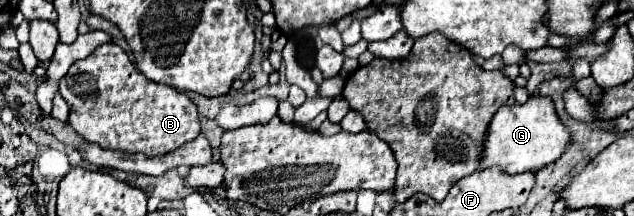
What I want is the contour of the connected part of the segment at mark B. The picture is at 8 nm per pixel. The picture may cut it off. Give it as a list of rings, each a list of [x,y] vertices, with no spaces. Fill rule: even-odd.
[[[112,43],[112,45],[100,45],[100,47],[96,47],[96,51],[94,51],[94,53],[92,53],[92,55],[88,55],[88,57],[86,57],[86,59],[82,59],[82,61],[78,61],[78,63],[76,63],[76,65],[74,65],[74,71],[72,71],[72,73],[68,73],[68,83],[66,83],[66,77],[64,77],[64,79],[62,79],[62,83],[60,83],[60,95],[62,95],[62,97],[64,97],[64,101],[66,101],[66,103],[68,103],[68,105],[70,105],[70,117],[68,117],[68,123],[70,123],[70,125],[72,125],[72,127],[74,127],[74,131],[76,131],[76,133],[78,133],[78,135],[80,135],[80,137],[82,137],[82,139],[86,139],[86,141],[90,141],[90,143],[96,143],[96,145],[100,145],[100,147],[102,147],[102,149],[114,149],[114,151],[122,151],[122,153],[144,153],[144,155],[146,155],[146,157],[160,157],[160,155],[166,155],[166,153],[170,153],[170,151],[174,151],[174,149],[178,149],[178,147],[182,147],[182,145],[184,145],[184,143],[188,143],[188,141],[192,141],[192,139],[196,139],[196,137],[198,137],[198,135],[200,135],[200,121],[198,121],[198,109],[196,109],[196,105],[194,105],[194,101],[192,101],[192,99],[190,99],[190,97],[188,97],[188,95],[186,95],[186,93],[180,93],[180,91],[176,91],[176,89],[174,89],[174,87],[166,87],[166,85],[162,85],[162,83],[154,83],[154,81],[150,81],[150,79],[148,79],[148,77],[146,77],[146,75],[142,75],[142,73],[140,73],[140,71],[138,71],[138,69],[136,69],[136,67],[134,67],[134,63],[132,63],[132,61],[130,61],[130,59],[128,59],[128,55],[126,55],[126,53],[124,53],[124,49],[120,49],[120,47],[118,47],[118,45],[116,45],[116,43]],[[72,75],[74,75],[74,77],[78,77],[78,81],[80,81],[80,85],[68,85],[68,83],[70,83],[70,77],[72,77]]]

